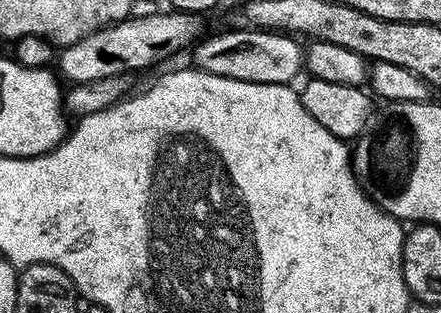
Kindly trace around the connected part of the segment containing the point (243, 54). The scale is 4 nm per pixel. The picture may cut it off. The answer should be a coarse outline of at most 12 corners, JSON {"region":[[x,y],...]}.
{"region":[[273,28],[210,33],[192,47],[205,74],[292,83],[303,46]]}

